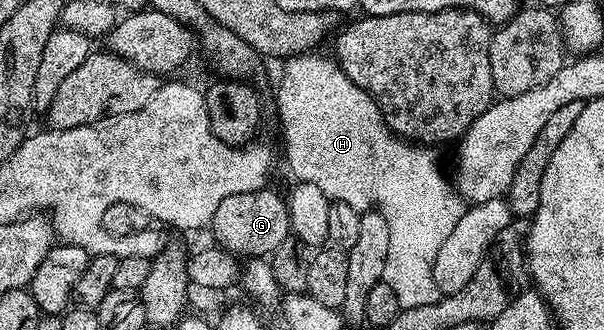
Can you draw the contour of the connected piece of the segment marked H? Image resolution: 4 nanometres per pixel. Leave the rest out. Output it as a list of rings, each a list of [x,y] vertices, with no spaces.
[[[305,53],[303,55],[291,56],[283,64],[284,72],[280,75],[280,84],[276,87],[276,111],[280,114],[280,127],[284,130],[284,155],[288,158],[288,167],[292,170],[292,179],[309,183],[310,185],[318,185],[318,189],[322,189],[322,193],[326,193],[329,201],[345,203],[350,205],[355,211],[361,213],[377,210],[382,213],[382,217],[386,217],[386,225],[390,229],[390,253],[386,257],[386,269],[384,270],[383,282],[390,285],[390,289],[394,289],[401,308],[418,307],[420,305],[430,305],[434,301],[440,299],[440,290],[438,285],[434,285],[434,257],[438,257],[438,249],[442,249],[442,245],[446,242],[446,237],[450,237],[450,232],[454,229],[454,225],[458,225],[458,221],[462,218],[466,210],[466,203],[463,198],[454,190],[453,184],[446,176],[440,172],[440,163],[431,155],[427,146],[419,143],[411,142],[407,139],[400,138],[395,135],[388,127],[388,122],[384,120],[384,115],[380,112],[380,107],[371,99],[366,92],[358,89],[358,85],[354,85],[354,81],[350,81],[350,77],[346,77],[346,73],[340,68],[339,62],[335,58],[320,55],[321,53]]]

